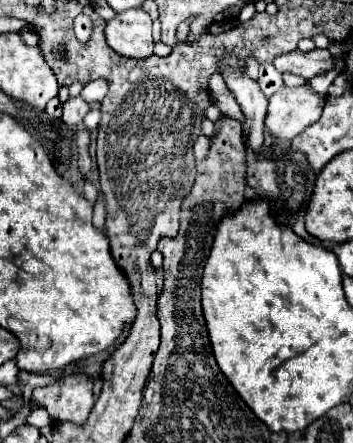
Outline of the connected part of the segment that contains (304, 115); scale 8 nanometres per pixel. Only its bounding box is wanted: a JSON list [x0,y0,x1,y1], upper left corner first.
[265,82,325,142]

